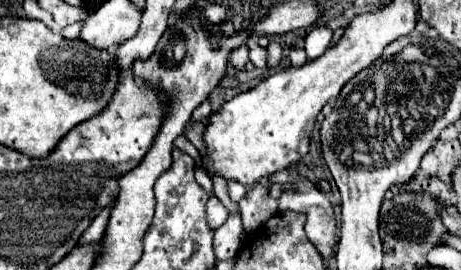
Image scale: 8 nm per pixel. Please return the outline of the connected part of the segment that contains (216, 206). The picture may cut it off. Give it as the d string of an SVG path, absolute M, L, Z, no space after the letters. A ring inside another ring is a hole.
M211 196L207 202L207 224L211 230L217 230L219 226L223 226L227 220L227 208L215 198Z

